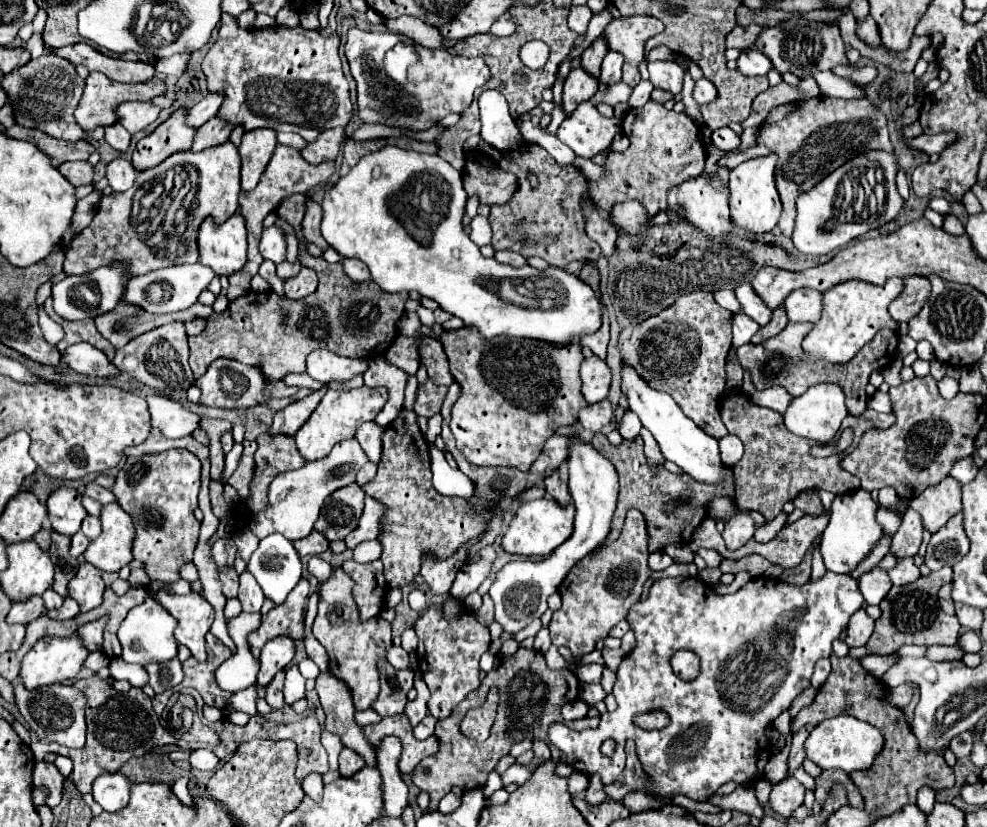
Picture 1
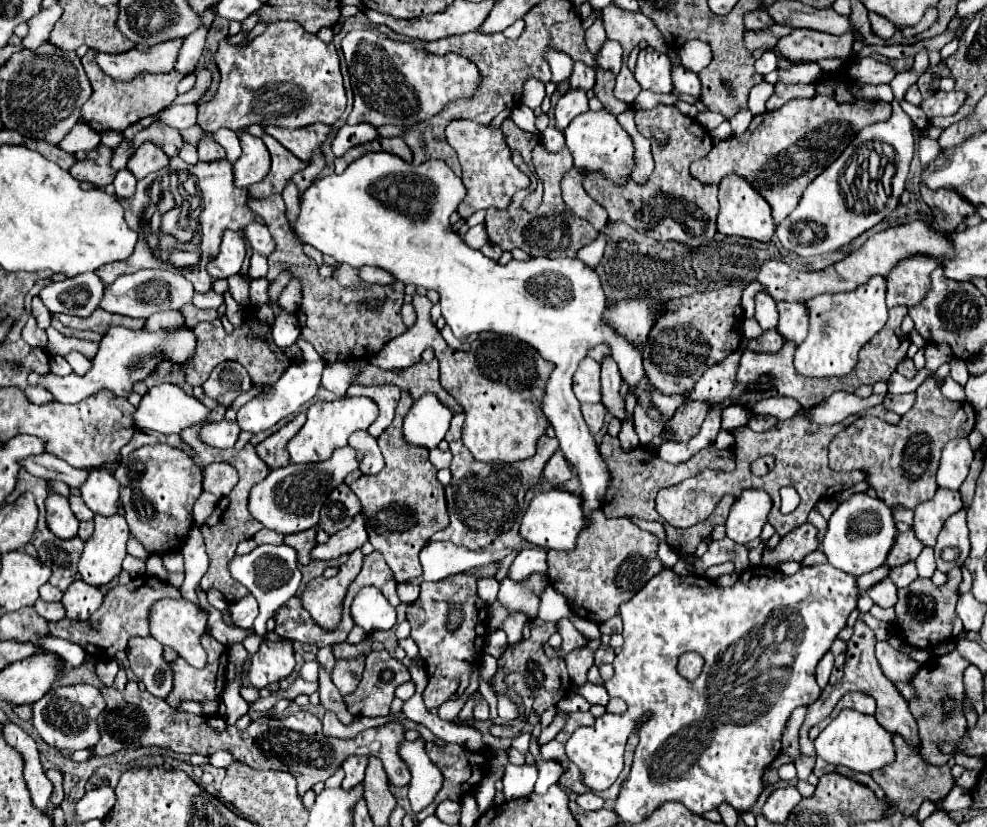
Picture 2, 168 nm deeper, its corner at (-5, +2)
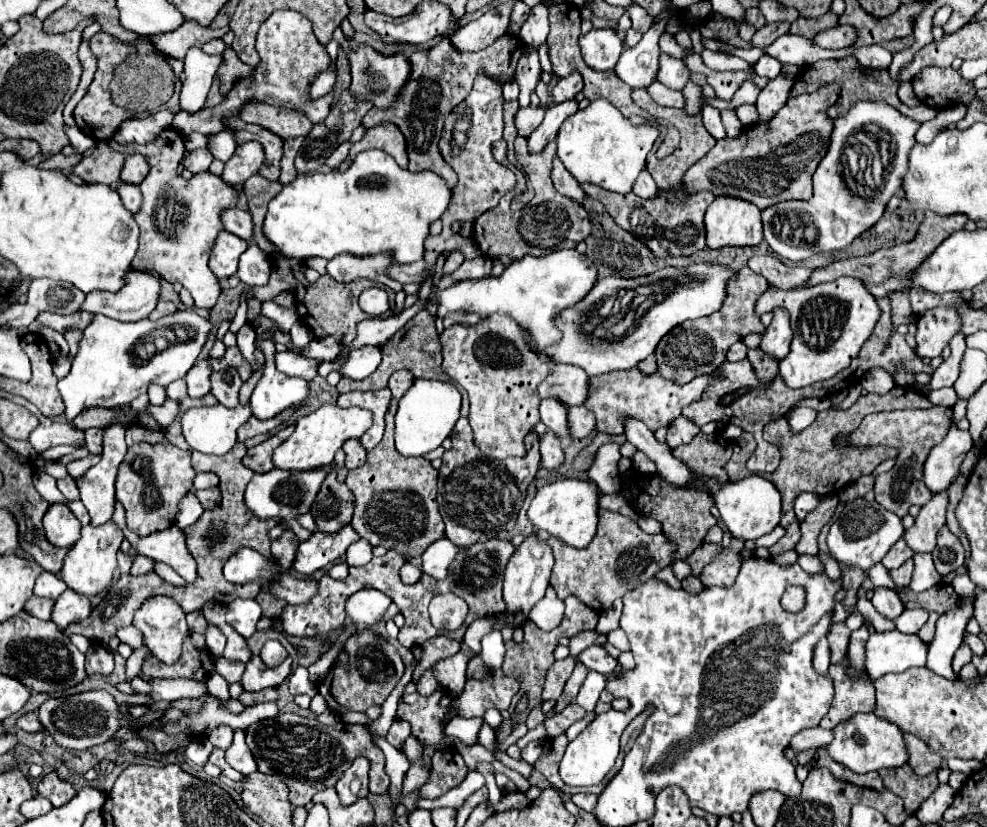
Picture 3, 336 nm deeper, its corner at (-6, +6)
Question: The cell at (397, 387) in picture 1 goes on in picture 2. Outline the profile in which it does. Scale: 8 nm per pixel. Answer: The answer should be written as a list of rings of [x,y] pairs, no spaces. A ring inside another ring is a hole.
[[[350,386],[346,396],[366,396],[378,404],[380,414],[376,422],[368,428],[368,434],[378,438],[394,418],[394,410],[400,398],[400,388],[396,386]]]

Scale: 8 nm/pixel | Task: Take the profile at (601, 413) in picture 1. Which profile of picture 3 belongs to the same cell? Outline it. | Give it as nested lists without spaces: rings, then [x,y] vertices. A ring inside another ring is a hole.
[[[573,406],[571,408],[571,430],[575,432],[575,438],[585,438],[591,430],[595,430],[595,414],[587,410],[585,406]]]

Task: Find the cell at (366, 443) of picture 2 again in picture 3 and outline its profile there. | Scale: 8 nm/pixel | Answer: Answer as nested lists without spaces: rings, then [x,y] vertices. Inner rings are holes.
[[[349,438],[347,444],[343,444],[343,450],[345,450],[345,454],[347,454],[345,466],[347,466],[349,470],[365,464],[365,460],[367,460],[367,450],[365,450],[363,444],[359,442],[359,438]]]

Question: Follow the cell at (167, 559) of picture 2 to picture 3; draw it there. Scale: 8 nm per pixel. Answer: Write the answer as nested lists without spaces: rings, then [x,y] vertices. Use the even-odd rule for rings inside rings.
[[[135,556],[133,560],[133,568],[131,568],[131,574],[147,574],[155,568],[155,560],[147,558],[147,556]]]

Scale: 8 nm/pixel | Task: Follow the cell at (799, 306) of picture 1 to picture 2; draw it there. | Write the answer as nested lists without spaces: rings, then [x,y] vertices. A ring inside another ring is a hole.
[[[778,302],[778,334],[792,344],[802,344],[808,334],[808,310],[802,302]]]

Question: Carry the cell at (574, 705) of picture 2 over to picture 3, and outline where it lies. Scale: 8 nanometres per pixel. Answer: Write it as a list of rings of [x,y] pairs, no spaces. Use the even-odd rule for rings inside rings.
[[[589,672],[589,676],[587,676],[587,680],[583,682],[579,694],[575,696],[575,702],[577,702],[581,708],[585,708],[587,712],[591,712],[591,710],[595,708],[597,700],[599,700],[599,694],[601,694],[603,688],[605,688],[605,680],[607,680],[607,678],[605,678],[603,674],[599,674],[599,672]]]

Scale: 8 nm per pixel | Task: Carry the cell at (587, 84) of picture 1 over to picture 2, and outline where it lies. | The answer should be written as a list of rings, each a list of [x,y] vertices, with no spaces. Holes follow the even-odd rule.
[[[568,90],[554,108],[554,126],[558,132],[564,132],[564,128],[576,118],[578,114],[588,110],[588,98],[582,90]]]

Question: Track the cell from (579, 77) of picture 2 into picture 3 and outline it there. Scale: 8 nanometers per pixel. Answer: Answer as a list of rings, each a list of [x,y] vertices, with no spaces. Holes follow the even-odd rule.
[[[575,70],[567,78],[561,78],[559,80],[559,84],[553,88],[551,96],[553,96],[555,102],[563,102],[563,100],[575,98],[581,90],[583,90],[583,76]]]

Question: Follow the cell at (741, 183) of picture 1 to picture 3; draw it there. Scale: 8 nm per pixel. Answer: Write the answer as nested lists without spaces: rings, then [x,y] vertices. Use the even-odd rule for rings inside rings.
[[[717,196],[705,214],[707,246],[757,246],[763,240],[761,210],[741,198]]]

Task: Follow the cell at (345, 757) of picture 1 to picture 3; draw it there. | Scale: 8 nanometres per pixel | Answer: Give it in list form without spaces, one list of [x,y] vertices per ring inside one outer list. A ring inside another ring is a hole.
[[[359,756],[353,760],[351,768],[347,768],[343,772],[339,782],[335,784],[341,804],[349,806],[355,800],[365,798],[369,794],[369,768],[371,768],[371,762],[363,756]]]

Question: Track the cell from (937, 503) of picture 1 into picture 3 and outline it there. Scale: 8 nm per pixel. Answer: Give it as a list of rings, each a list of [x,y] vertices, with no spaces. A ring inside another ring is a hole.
[[[937,492],[921,508],[919,516],[915,518],[913,528],[905,532],[905,540],[913,548],[913,552],[933,552],[935,550],[937,532],[941,526],[945,526],[947,504],[949,504],[947,492]]]

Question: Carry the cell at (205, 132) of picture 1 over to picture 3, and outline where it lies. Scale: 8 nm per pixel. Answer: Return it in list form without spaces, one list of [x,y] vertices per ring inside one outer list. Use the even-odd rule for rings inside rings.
[[[197,148],[185,158],[185,168],[197,174],[197,172],[205,172],[211,166],[211,162],[213,162],[213,154],[209,152],[209,148]]]

